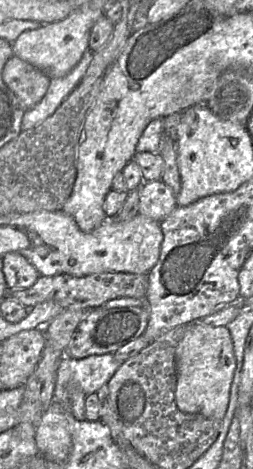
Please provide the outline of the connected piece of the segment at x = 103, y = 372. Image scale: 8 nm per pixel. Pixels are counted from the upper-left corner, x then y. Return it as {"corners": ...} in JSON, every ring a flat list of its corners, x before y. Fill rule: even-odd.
{"corners":[[113,353,90,355,81,359,64,355,57,369,54,400,63,400,67,404,68,385,79,386,85,394,104,390,120,365]]}

